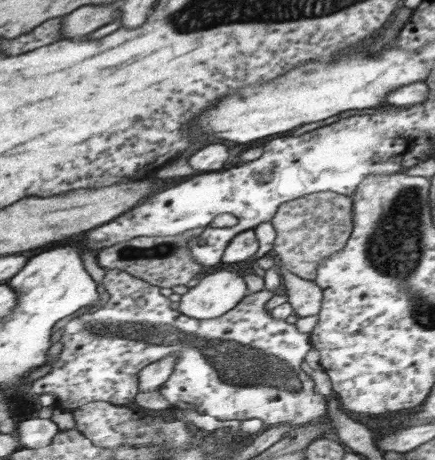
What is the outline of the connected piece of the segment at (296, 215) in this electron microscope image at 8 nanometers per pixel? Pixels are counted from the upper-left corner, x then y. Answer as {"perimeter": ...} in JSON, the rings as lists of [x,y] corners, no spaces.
{"perimeter":[[[330,191],[310,194],[307,197],[298,198],[296,201],[286,202],[271,221],[275,229],[273,250],[280,258],[280,266],[286,272],[290,272],[303,280],[314,281],[316,268],[319,268],[320,263],[344,249],[351,239],[352,202],[353,198]]]}

